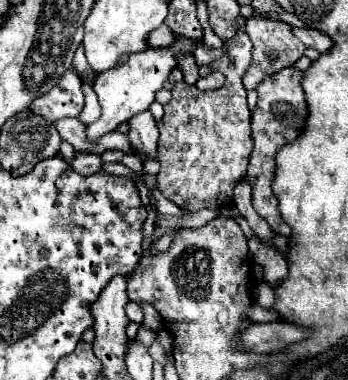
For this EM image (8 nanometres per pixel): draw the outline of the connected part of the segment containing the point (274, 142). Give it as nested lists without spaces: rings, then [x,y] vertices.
[[[284,68],[268,78],[264,78],[258,86],[258,104],[252,112],[252,154],[248,162],[248,172],[246,172],[246,182],[252,186],[252,206],[256,212],[272,226],[274,232],[282,236],[290,236],[290,226],[282,220],[280,210],[278,210],[278,200],[272,194],[272,176],[274,176],[274,156],[276,150],[282,148],[284,144],[290,144],[292,140],[298,138],[306,124],[306,100],[304,100],[304,90],[300,86],[302,82],[302,72],[296,68]]]

